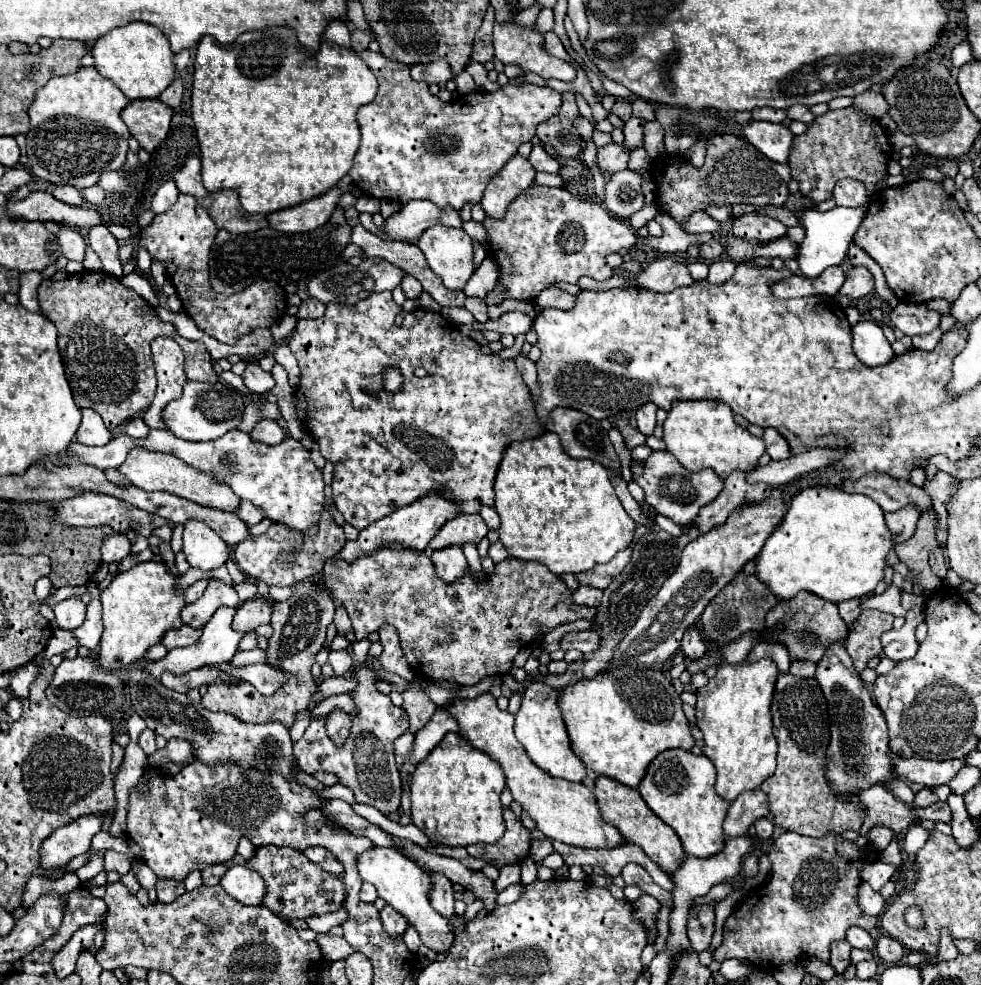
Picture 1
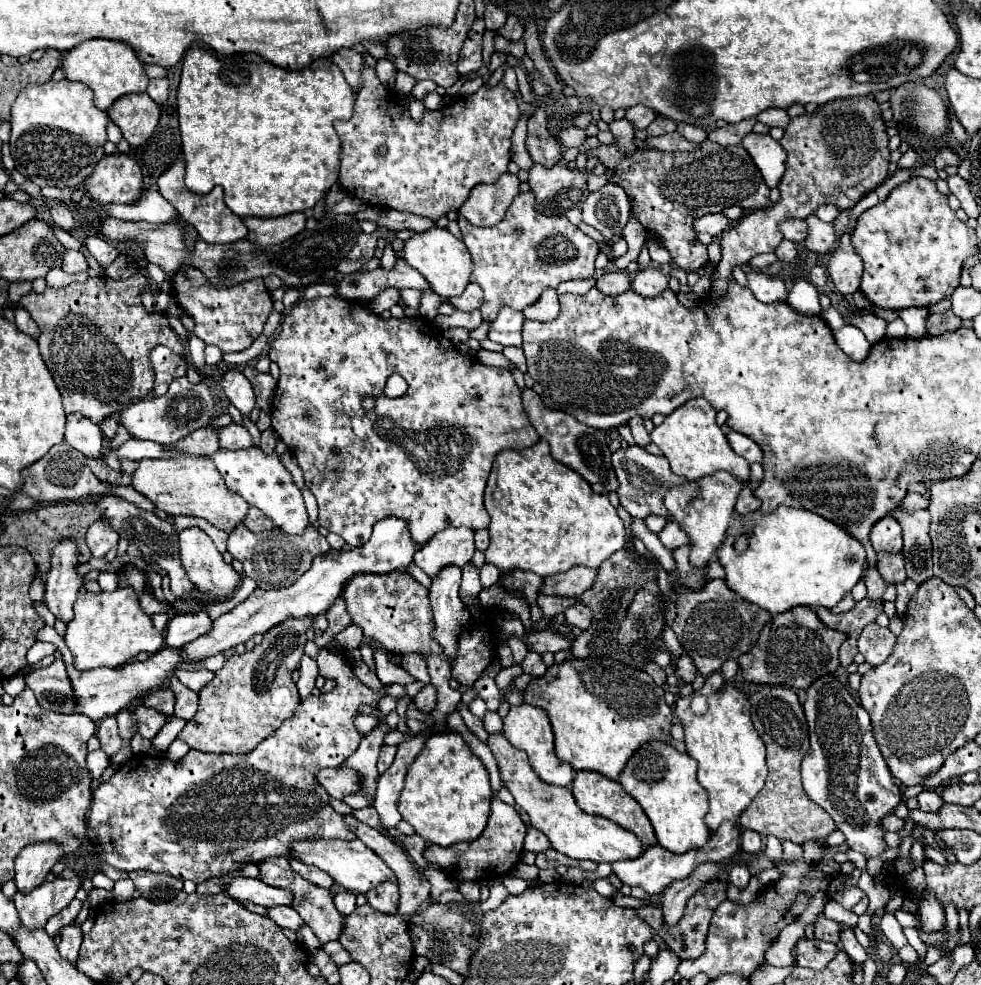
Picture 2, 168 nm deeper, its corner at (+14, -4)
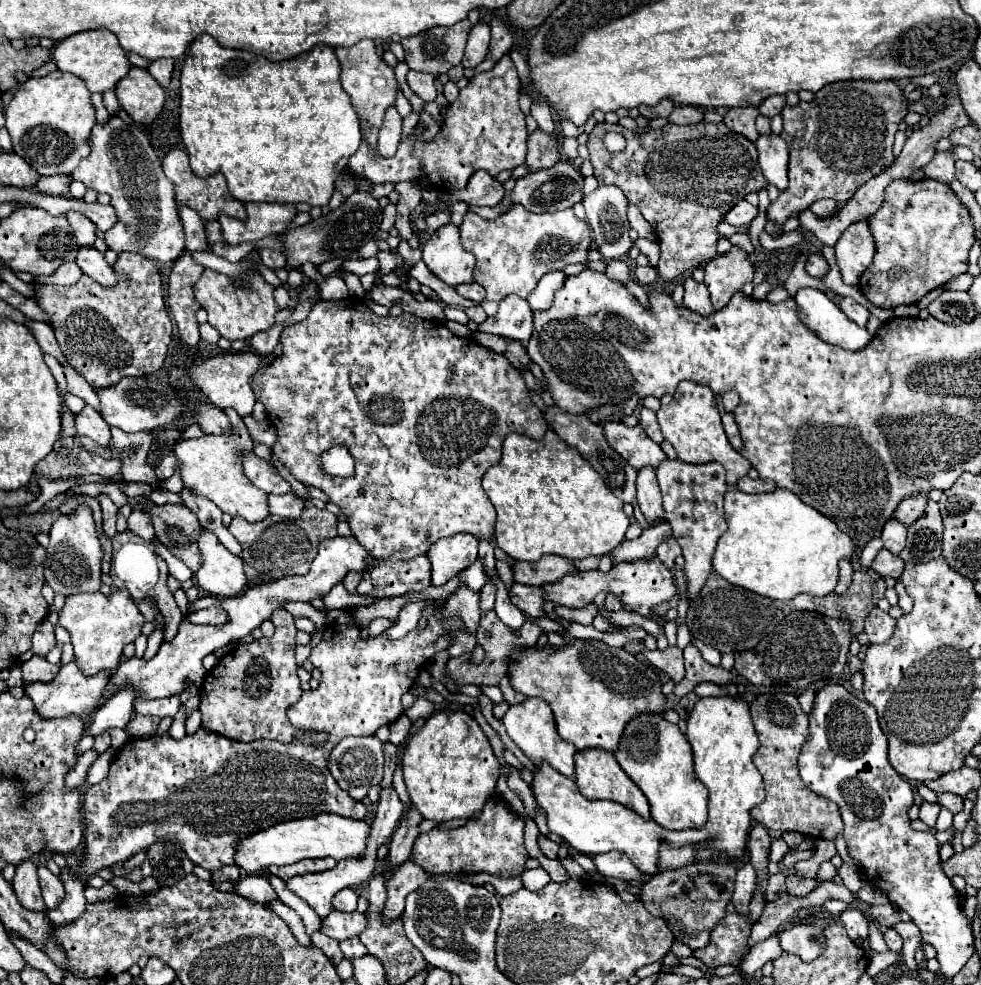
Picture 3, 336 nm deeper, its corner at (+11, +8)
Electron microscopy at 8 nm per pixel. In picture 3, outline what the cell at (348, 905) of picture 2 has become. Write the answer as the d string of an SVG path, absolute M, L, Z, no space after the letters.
M344 888L344 890L340 890L340 892L334 896L334 900L332 900L332 906L334 906L336 910L354 912L354 910L356 910L356 900L358 900L356 892L354 892L352 888Z

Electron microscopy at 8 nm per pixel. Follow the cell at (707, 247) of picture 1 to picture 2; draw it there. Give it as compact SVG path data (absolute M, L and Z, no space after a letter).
M705 140L701 148L691 152L641 148L633 154L621 154L615 144L599 144L597 148L587 150L587 158L597 158L599 164L605 166L609 182L627 192L631 212L639 224L657 234L669 250L671 262L687 272L697 272L707 264L707 246L697 240L697 232L693 230L693 222L697 218L721 212L729 206L741 206L751 212L771 206L769 188L743 146L721 146Z

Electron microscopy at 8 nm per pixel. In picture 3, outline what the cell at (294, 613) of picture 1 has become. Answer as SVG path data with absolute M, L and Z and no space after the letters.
M276 610L272 622L276 626L272 638L260 638L250 644L242 642L206 674L200 688L200 728L212 730L214 734L236 742L254 742L260 738L292 742L296 738L304 738L308 742L322 744L326 734L308 734L296 730L286 718L286 708L302 696L294 658L298 630L294 626L294 616L286 610Z

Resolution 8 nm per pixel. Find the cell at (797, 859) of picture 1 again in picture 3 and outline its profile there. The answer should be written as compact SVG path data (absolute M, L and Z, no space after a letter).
M730 906L726 916L712 930L708 946L694 950L692 956L708 968L718 968L724 964L732 964L734 968L738 968L742 958L750 952L750 932L752 922L748 914L740 914Z

